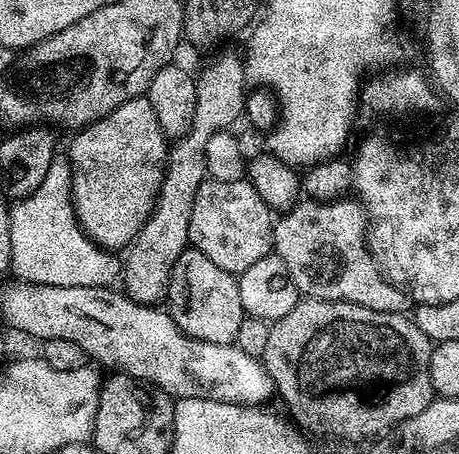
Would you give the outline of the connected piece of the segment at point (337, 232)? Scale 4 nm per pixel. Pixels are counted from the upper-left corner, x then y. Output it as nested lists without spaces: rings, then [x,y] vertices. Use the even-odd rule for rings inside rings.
[[[358,201],[352,202],[296,202],[292,210],[273,226],[273,250],[285,264],[288,276],[298,288],[300,295],[319,298],[323,302],[348,302],[373,312],[402,314],[408,308],[407,298],[379,271],[371,250],[367,247],[367,222],[365,211]]]

